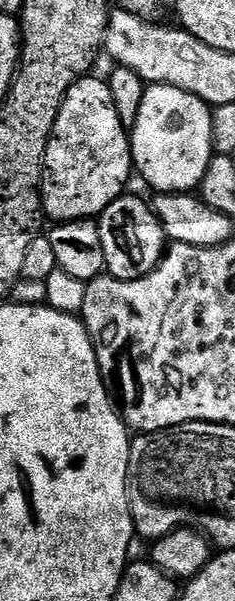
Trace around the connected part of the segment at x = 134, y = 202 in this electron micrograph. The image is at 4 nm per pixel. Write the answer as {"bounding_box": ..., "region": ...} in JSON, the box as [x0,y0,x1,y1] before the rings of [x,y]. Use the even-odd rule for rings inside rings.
{"bounding_box":[97,196,169,282],"region":[[[120,196],[98,215],[97,225],[101,232],[101,248],[105,248],[106,273],[123,282],[145,278],[159,267],[160,260],[169,246],[167,233],[154,209],[139,198]]]}

